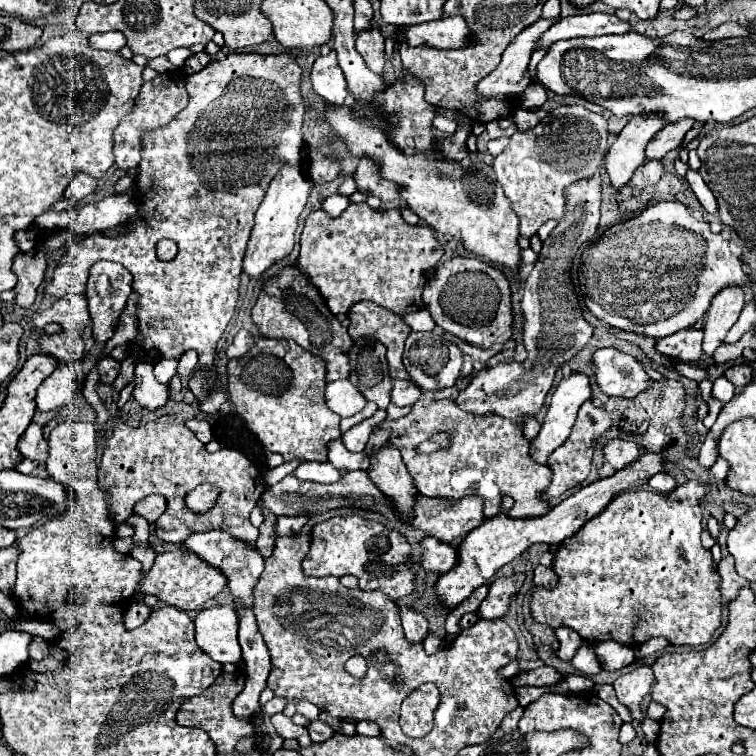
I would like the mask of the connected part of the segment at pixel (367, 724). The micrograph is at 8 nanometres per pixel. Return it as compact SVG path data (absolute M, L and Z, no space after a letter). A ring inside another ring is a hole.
M358 721L354 724L359 735L376 737L380 734L378 725L372 721Z

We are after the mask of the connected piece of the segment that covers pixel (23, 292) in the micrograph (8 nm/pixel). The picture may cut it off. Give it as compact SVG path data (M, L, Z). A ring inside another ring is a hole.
M38 248L30 250L30 252L20 252L14 258L14 274L18 276L18 284L16 284L16 304L22 308L32 306L34 298L36 298L36 288L40 286L40 282L44 280L44 270L46 270L46 254Z

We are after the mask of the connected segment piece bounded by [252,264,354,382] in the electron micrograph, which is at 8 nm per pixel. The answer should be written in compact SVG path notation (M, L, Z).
M288 264L278 276L272 276L260 290L260 296L252 308L252 324L258 326L260 334L266 338L292 338L302 348L322 356L326 362L326 380L342 380L350 376L348 352L354 340L348 328L338 322L338 318L326 308L320 290L306 278L298 264Z

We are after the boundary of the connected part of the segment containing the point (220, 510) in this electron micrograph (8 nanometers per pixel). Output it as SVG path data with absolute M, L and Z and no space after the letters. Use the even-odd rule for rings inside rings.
M146 422L138 428L118 424L104 448L104 456L98 468L98 486L110 494L108 512L114 524L122 524L132 516L136 498L144 498L150 492L162 494L168 506L166 512L158 518L158 538L164 542L182 544L190 534L210 530L224 530L252 544L258 538L258 528L254 528L250 522L250 512L266 490L258 468L238 450L222 448L214 454L208 454L194 432L182 424ZM204 482L218 486L220 498L210 512L198 516L186 508L184 496L188 490Z

